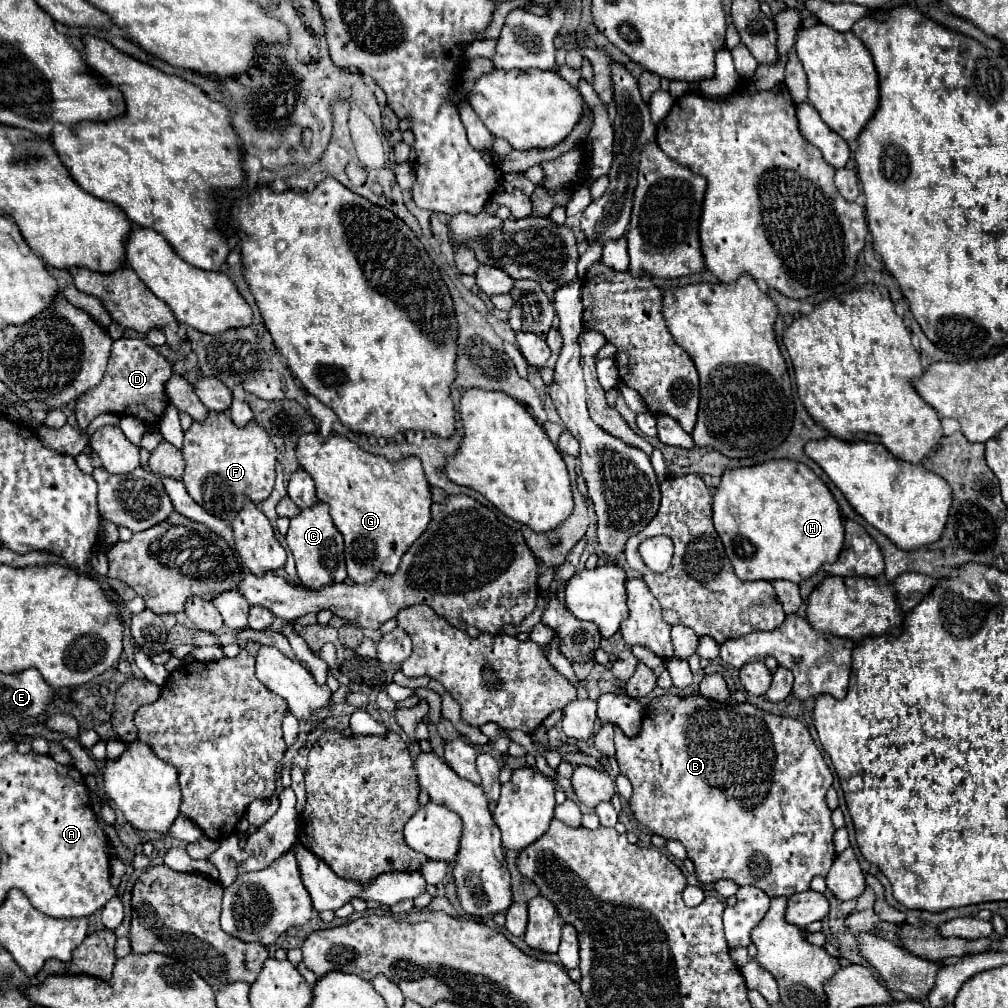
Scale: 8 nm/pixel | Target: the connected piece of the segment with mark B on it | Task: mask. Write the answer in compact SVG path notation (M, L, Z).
M666 694L662 698L656 698L650 702L650 708L644 716L642 722L642 730L636 738L628 738L620 728L614 728L614 744L616 744L616 760L620 766L620 772L632 782L634 794L630 798L630 808L636 816L638 822L642 822L644 826L648 826L654 834L664 836L664 838L672 838L678 840L686 846L688 858L694 862L696 866L696 878L706 884L706 882L716 882L716 880L732 880L738 886L746 886L752 884L760 890L764 890L770 898L776 896L792 896L796 892L804 892L810 888L810 882L814 876L826 876L836 852L834 852L834 844L832 844L832 836L834 836L834 826L832 826L832 810L826 804L826 790L832 786L834 778L830 768L826 766L820 750L816 748L808 728L804 724L800 724L794 718L788 716L774 716L768 714L764 710L760 710L754 704L734 704L734 702L714 702L708 700L704 696L688 696L688 698L680 698L680 696L672 696Z

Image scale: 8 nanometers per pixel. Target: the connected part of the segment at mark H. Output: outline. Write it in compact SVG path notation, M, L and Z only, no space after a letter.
M768 460L750 468L726 470L714 494L714 526L740 580L790 580L800 584L812 578L822 564L832 564L844 544L844 524L830 488L806 464L794 460Z

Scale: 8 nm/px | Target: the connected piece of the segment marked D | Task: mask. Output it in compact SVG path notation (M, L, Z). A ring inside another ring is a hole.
M120 338L114 340L112 344L112 354L108 360L106 374L102 382L82 396L78 396L76 402L76 422L78 428L86 430L88 424L104 412L118 414L118 416L134 416L142 420L146 426L158 424L162 412L168 406L168 396L166 396L166 382L172 376L172 366L170 362L160 356L152 346L148 346L140 338Z

